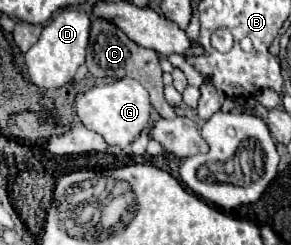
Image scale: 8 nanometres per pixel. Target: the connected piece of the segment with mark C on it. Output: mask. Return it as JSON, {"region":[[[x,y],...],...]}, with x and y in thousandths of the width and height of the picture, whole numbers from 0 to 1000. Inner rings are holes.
{"region":[[[337,65],[316,73],[309,171],[296,196],[296,269],[302,269],[309,302],[330,318],[426,318],[426,310],[440,310],[440,318],[474,327],[509,367],[522,433],[557,482],[605,473],[605,449],[564,408],[564,384],[557,384],[557,286],[550,286],[543,220],[529,204],[460,180],[392,90],[337,73]]]}

